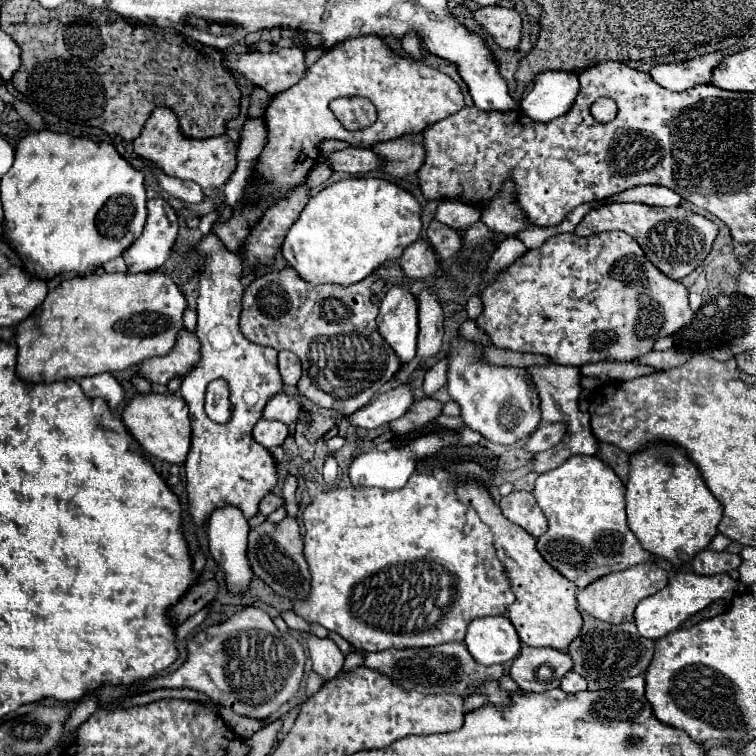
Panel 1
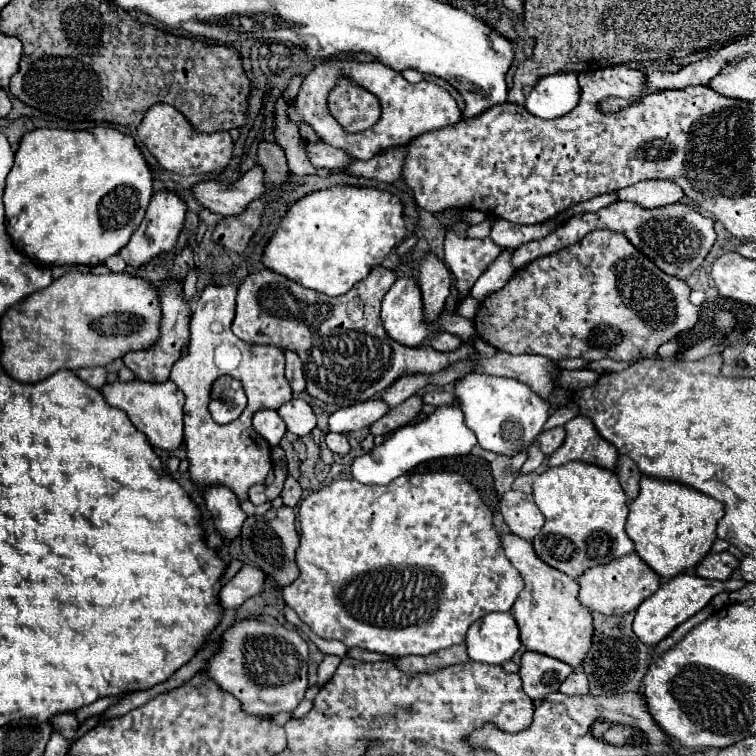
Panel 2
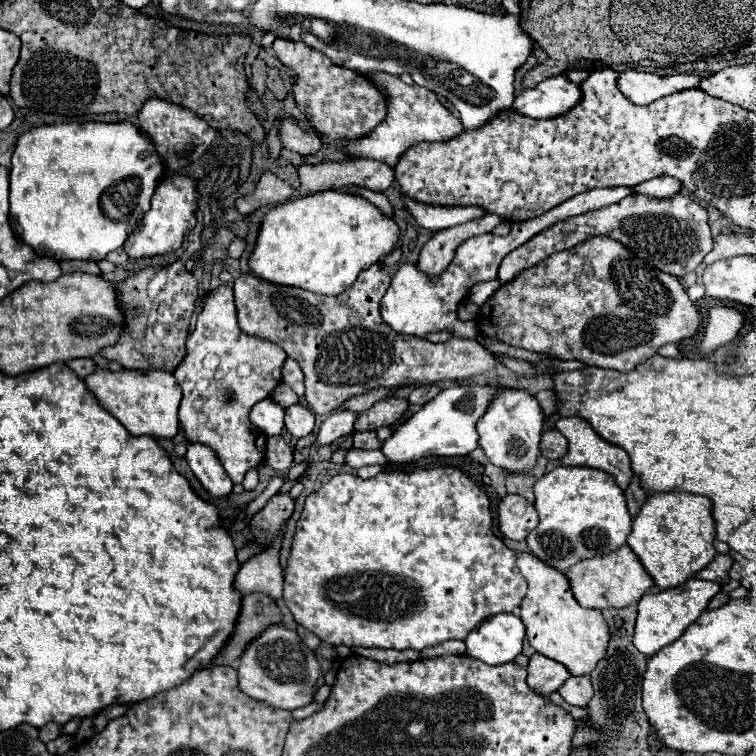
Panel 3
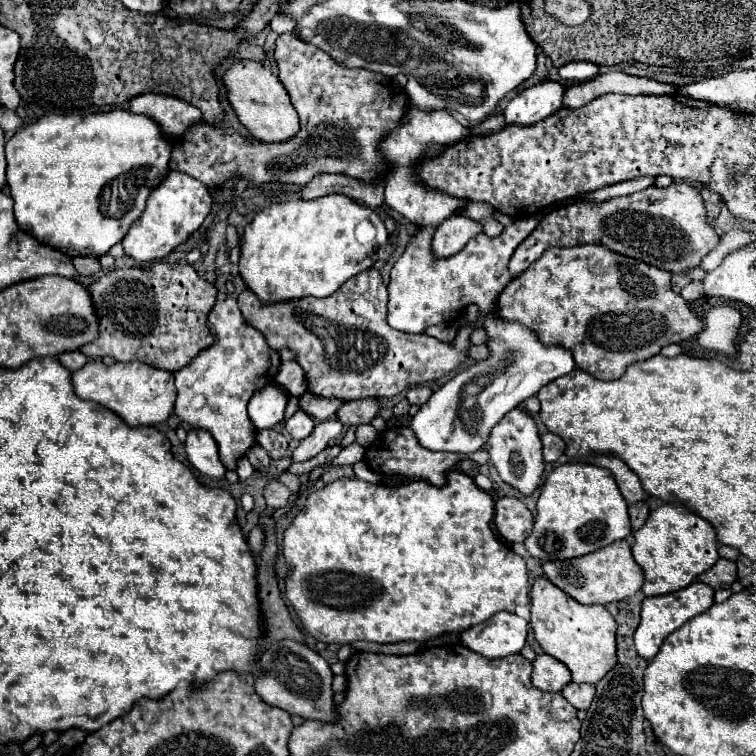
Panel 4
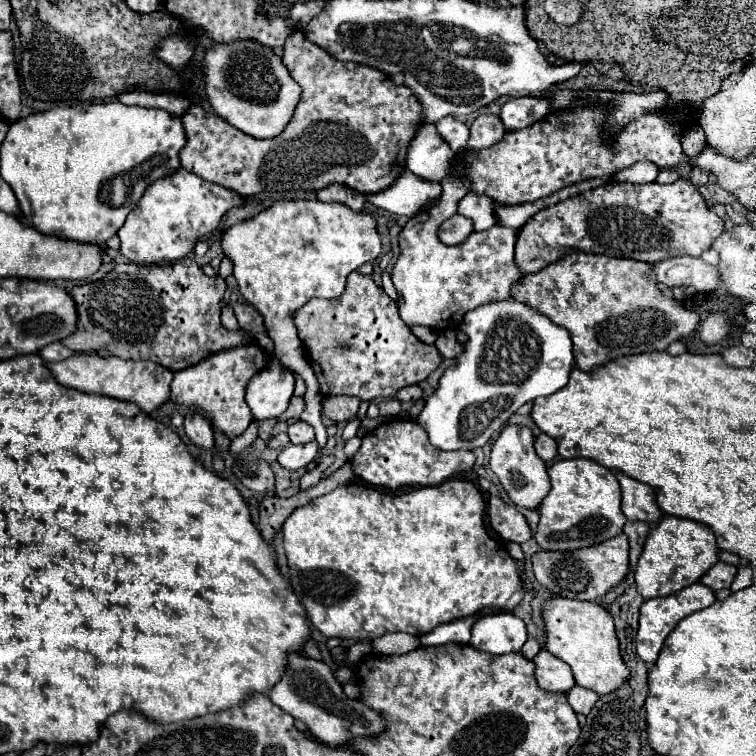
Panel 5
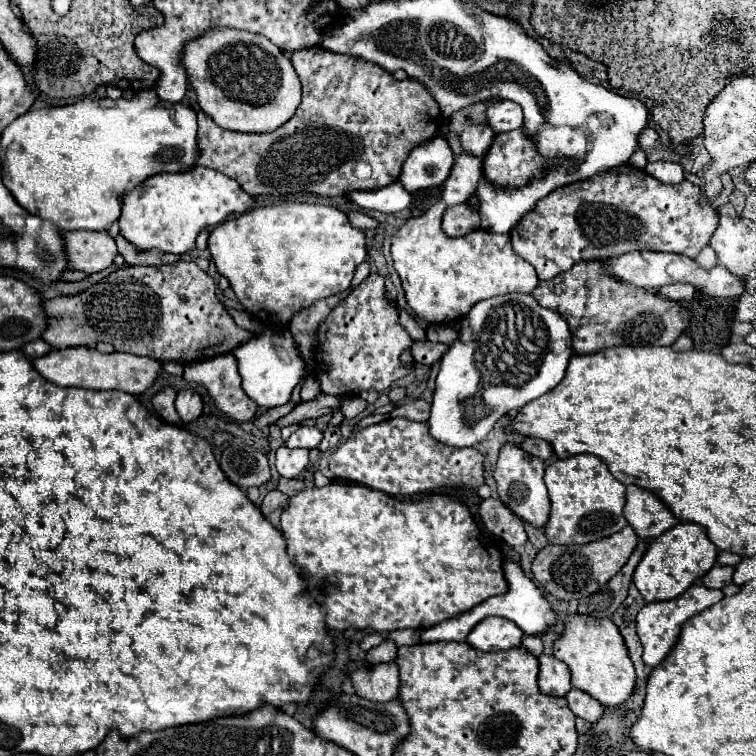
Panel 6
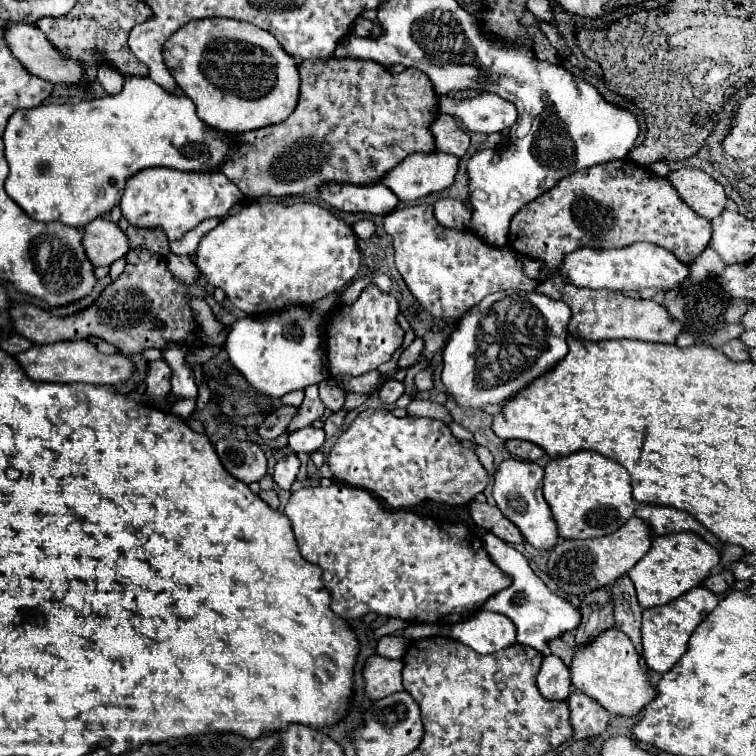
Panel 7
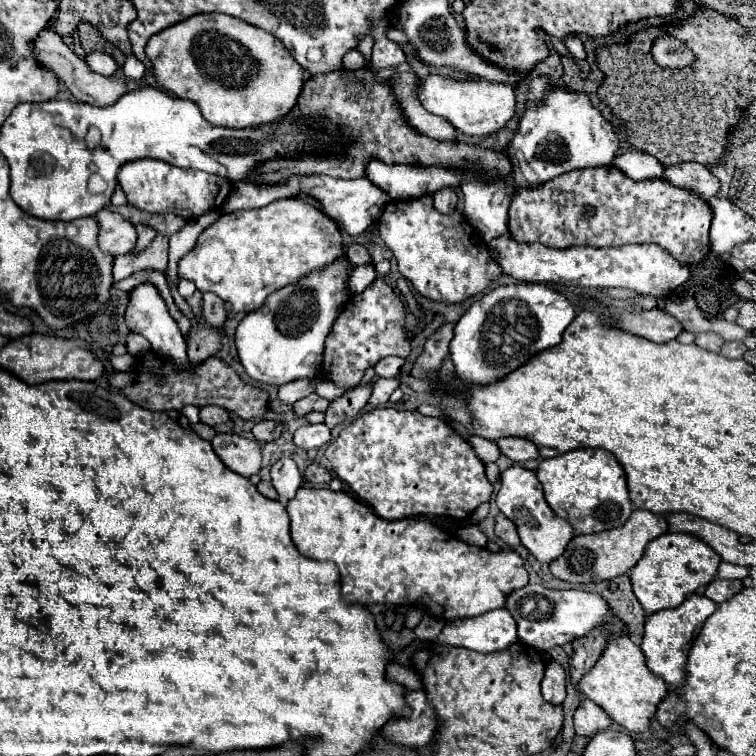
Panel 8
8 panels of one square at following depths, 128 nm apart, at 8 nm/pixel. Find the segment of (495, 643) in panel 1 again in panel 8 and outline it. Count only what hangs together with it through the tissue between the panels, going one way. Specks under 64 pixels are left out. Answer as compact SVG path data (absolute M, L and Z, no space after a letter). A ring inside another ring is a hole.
M506 608L490 610L474 618L460 618L446 622L440 644L462 646L476 652L496 652L504 650L518 640L516 622Z

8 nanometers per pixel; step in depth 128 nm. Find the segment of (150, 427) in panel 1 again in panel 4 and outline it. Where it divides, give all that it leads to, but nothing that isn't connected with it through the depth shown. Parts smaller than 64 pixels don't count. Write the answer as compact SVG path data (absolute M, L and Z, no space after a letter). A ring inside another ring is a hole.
M90 360L78 372L72 372L74 390L82 400L92 400L114 414L118 414L130 428L136 426L160 426L168 422L174 400L176 400L176 386L174 376L168 370L156 370L148 364L128 362L128 364L112 364L104 366L102 362Z

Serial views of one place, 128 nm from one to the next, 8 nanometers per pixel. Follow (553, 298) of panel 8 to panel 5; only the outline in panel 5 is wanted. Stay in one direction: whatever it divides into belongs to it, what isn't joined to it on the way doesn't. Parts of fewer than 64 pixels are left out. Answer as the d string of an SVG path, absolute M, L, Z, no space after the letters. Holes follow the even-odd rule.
M512 298L466 312L460 330L468 334L466 352L456 360L456 366L442 374L436 392L426 398L416 418L428 432L430 444L440 450L484 446L522 404L560 390L574 368L568 332ZM490 364L494 366L494 378L488 374Z

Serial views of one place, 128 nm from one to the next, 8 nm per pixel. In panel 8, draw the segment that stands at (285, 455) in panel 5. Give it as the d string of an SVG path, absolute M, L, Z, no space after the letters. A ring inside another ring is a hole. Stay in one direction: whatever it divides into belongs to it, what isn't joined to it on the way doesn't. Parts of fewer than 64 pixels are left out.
M280 458L272 466L270 476L272 476L272 484L274 484L276 492L280 494L282 502L288 502L290 498L294 498L296 490L302 484L302 476L300 476L300 472L296 468L296 462L292 458Z

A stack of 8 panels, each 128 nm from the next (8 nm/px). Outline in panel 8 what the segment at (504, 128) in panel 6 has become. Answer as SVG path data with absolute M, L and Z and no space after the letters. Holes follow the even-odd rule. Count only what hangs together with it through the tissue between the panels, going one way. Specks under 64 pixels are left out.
M430 74L420 84L420 102L422 106L446 118L458 132L468 136L488 136L506 126L506 122L514 116L514 90L508 84L492 84L482 78L468 78L464 82L456 82L438 74Z

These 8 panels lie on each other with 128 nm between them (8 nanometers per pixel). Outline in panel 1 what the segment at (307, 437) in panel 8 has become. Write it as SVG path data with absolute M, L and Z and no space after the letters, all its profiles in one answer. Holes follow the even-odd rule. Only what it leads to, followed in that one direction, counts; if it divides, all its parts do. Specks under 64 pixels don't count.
M280 392L280 394L276 394L276 396L272 396L268 400L268 404L266 404L264 412L262 412L262 418L264 420L280 420L284 424L292 424L292 422L304 420L308 424L310 418L302 418L300 414L302 414L300 404L292 396Z

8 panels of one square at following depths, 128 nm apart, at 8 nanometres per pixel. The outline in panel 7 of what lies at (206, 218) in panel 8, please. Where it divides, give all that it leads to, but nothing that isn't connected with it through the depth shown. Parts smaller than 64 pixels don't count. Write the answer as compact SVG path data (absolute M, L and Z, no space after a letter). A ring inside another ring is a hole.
M216 218L204 220L196 230L188 232L188 236L184 236L182 240L170 242L170 250L172 250L174 254L186 254L186 256L192 254L192 252L196 252L196 250L198 250L198 244L200 244L200 240L202 240L202 236L204 236L206 232L210 232L212 228L216 228L218 222L220 222L220 220L216 220Z

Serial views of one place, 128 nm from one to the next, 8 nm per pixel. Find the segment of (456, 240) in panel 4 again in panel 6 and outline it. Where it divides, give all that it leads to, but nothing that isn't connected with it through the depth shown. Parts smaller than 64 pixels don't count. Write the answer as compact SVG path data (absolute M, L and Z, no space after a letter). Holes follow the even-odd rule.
M468 204L446 210L444 218L442 218L442 230L444 230L444 234L448 234L452 238L464 236L464 234L476 230L478 226L480 226L480 216Z

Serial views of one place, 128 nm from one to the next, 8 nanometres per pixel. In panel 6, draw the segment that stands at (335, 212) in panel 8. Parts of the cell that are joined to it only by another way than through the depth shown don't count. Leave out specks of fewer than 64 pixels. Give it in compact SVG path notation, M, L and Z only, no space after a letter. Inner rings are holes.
M392 182L388 188L378 188L376 192L350 192L348 198L356 202L360 208L366 210L378 210L378 212L400 212L410 206L412 196L404 190L400 182Z

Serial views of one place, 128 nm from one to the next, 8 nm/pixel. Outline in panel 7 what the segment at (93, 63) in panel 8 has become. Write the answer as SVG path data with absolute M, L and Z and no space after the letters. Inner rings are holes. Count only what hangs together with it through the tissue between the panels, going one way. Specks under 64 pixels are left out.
M100 66L100 70L98 70L98 82L102 84L102 88L108 94L118 94L118 92L122 92L124 78L120 74L116 74L116 70L112 70L108 66Z

